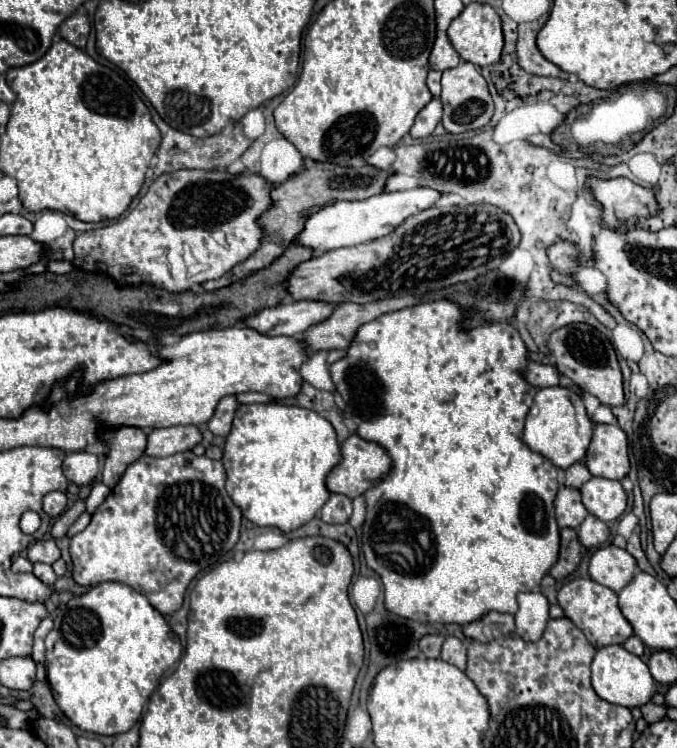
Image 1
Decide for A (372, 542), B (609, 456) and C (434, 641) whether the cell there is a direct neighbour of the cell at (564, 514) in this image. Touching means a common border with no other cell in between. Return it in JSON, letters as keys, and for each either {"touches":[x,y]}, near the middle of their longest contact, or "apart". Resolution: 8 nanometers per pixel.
{"A":{"touches":[554,508]},"B":"apart","C":"apart"}

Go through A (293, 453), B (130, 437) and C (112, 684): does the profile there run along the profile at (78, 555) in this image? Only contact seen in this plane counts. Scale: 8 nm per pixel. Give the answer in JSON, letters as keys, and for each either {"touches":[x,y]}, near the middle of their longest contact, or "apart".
{"A":{"touches":[228,493]},"B":{"touches":[126,469]},"C":{"touches":[136,592]}}

